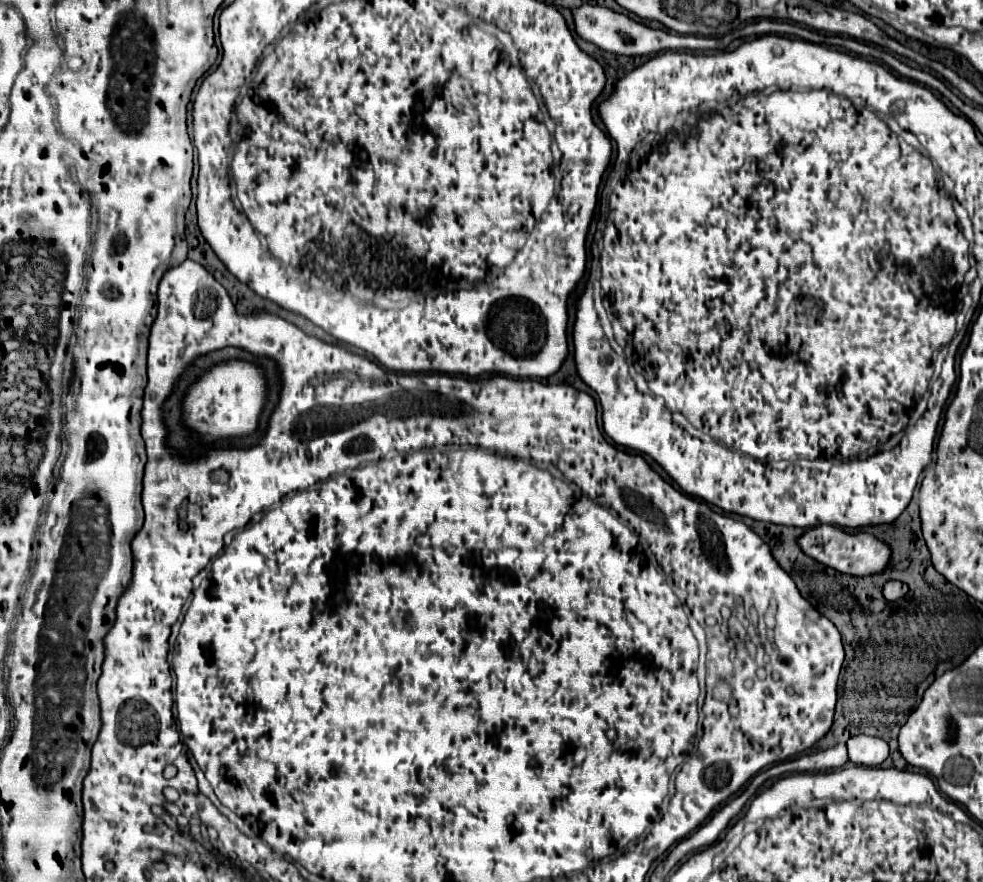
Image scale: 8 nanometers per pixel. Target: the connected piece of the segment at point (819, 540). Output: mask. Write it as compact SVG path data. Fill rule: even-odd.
M818 525L810 531L806 531L798 543L800 543L802 551L806 555L810 555L812 559L816 559L824 565L830 565L840 573L848 573L854 577L884 573L892 563L892 547L866 531L846 533L844 529L840 529L836 525Z

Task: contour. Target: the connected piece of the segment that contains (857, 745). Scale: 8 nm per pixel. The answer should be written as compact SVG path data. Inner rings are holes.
M854 735L848 739L848 755L856 765L880 765L888 757L888 743L880 737Z

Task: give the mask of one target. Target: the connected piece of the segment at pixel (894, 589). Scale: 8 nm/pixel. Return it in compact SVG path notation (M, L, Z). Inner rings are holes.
M888 581L888 583L884 585L884 597L886 597L888 601L900 599L900 597L904 597L908 591L910 591L908 585L902 583L902 581Z

